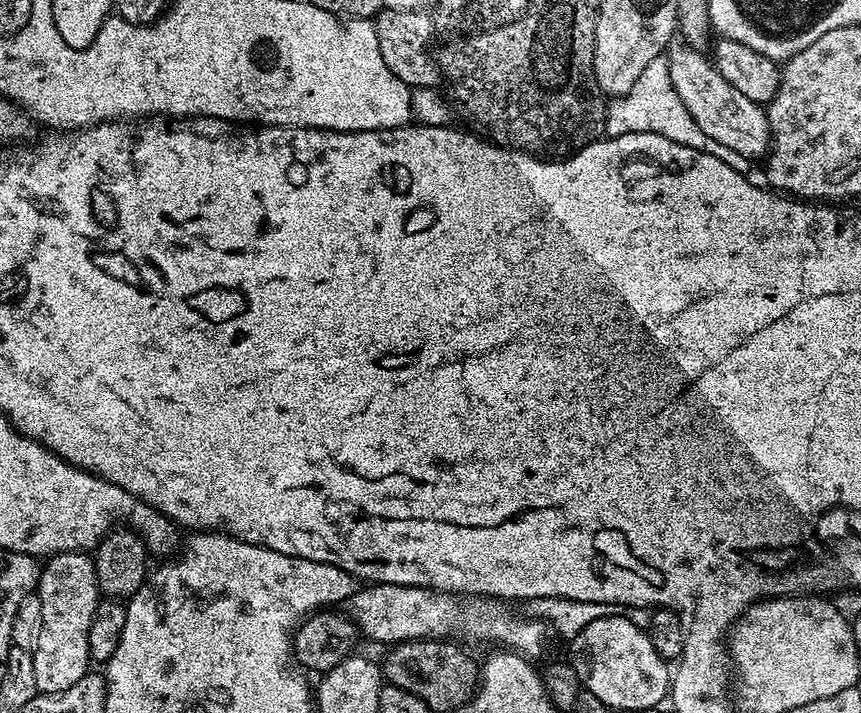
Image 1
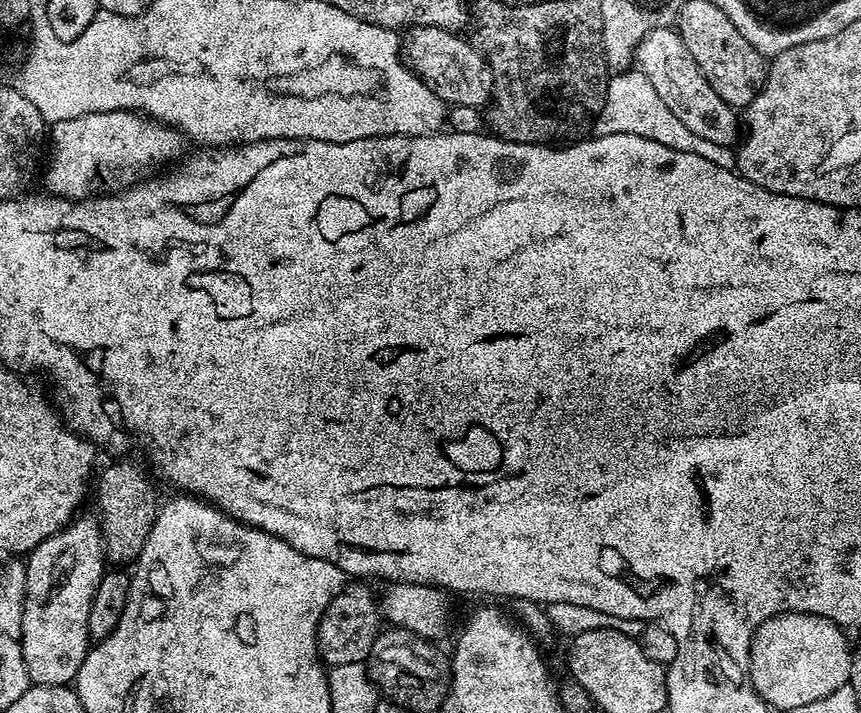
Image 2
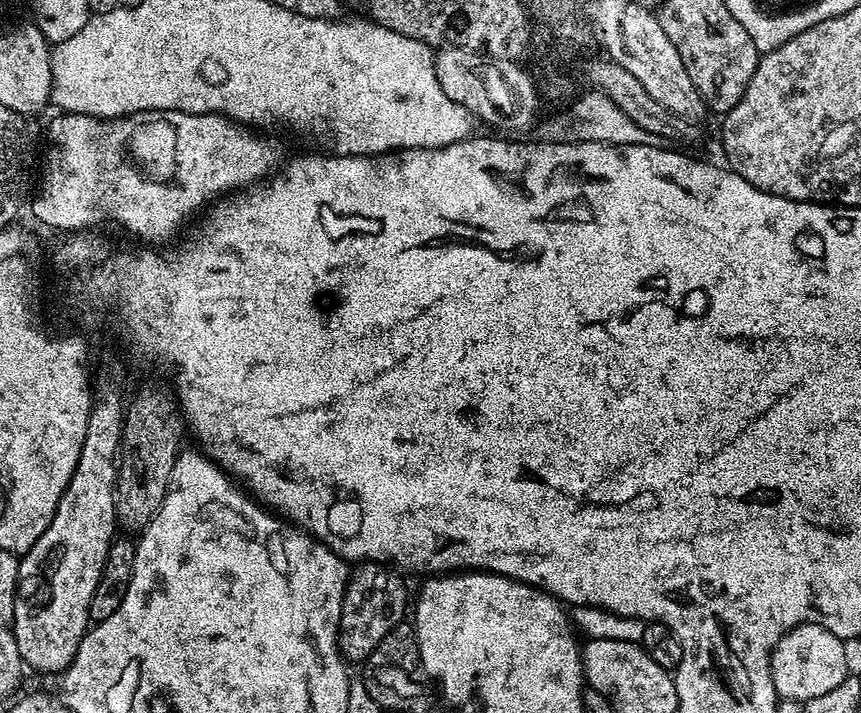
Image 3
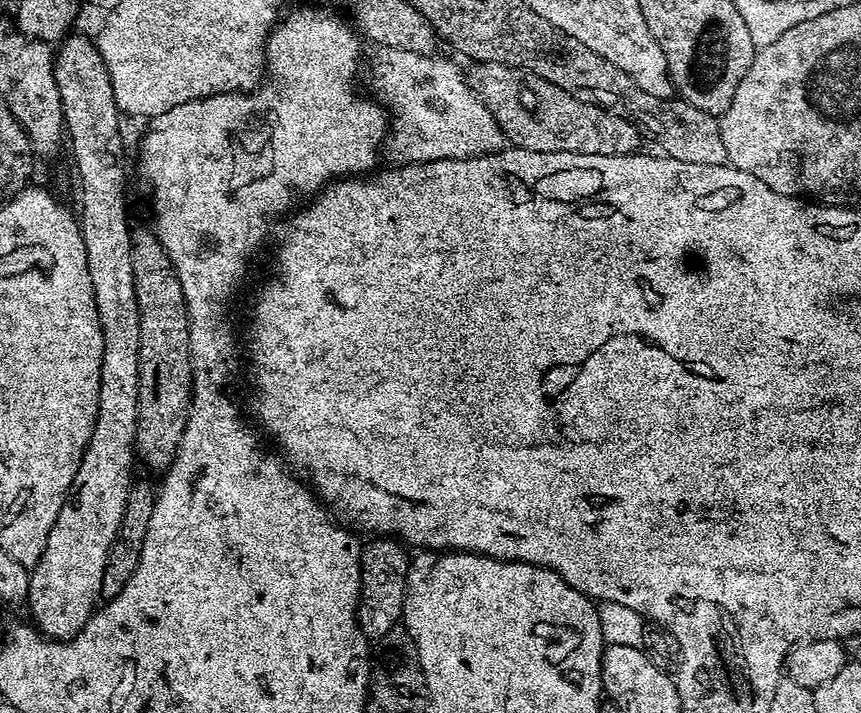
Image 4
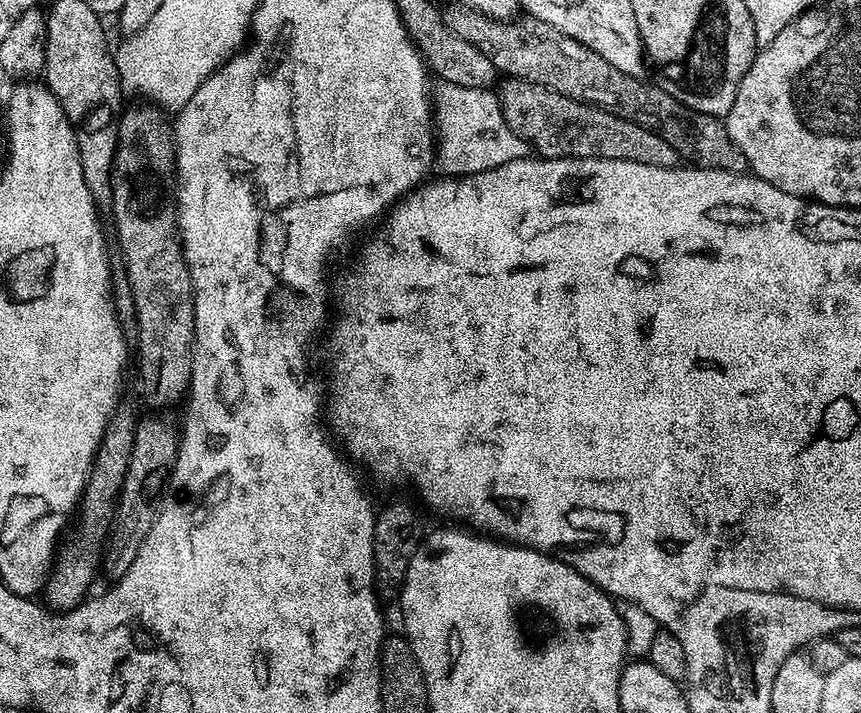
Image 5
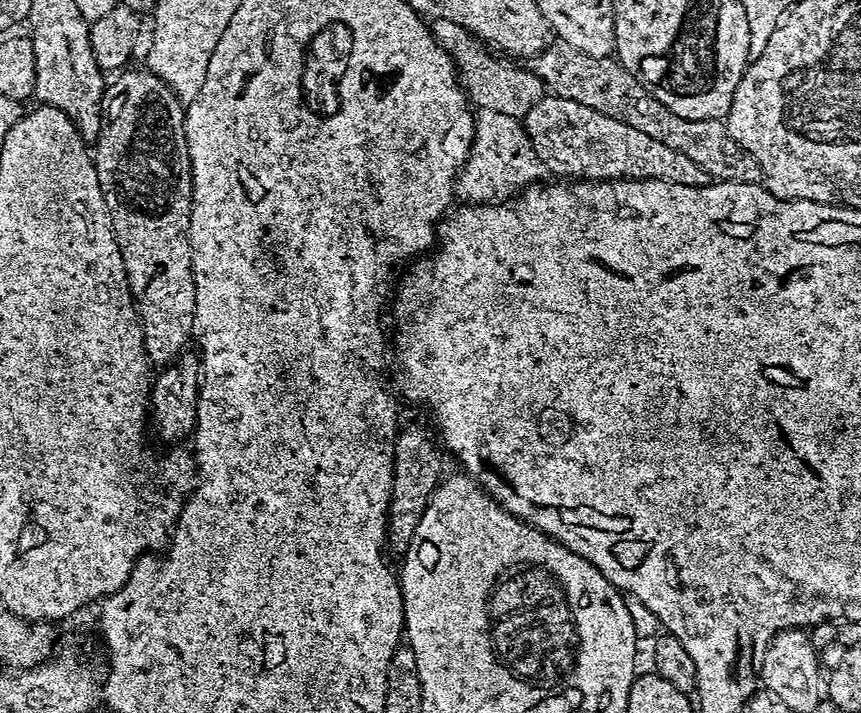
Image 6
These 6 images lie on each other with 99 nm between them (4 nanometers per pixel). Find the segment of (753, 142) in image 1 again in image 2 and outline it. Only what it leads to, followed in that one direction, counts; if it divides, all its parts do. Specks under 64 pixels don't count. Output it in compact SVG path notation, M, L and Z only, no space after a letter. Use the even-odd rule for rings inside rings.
M671 27L659 28L637 46L634 53L635 67L646 78L650 78L650 86L658 90L658 98L674 110L674 118L683 122L686 130L694 130L698 138L706 138L715 144L735 145L738 140L738 112L731 108L710 86L710 82L698 70L694 58L686 50L679 32Z

